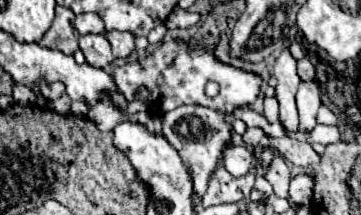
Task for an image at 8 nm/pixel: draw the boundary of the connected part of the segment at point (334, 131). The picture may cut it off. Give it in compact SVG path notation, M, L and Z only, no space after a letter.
M318 124L312 134L304 134L304 132L296 132L296 134L290 134L290 136L296 136L300 140L308 140L310 144L312 142L318 142L318 144L334 144L340 140L340 132L336 126L324 126L324 124Z

